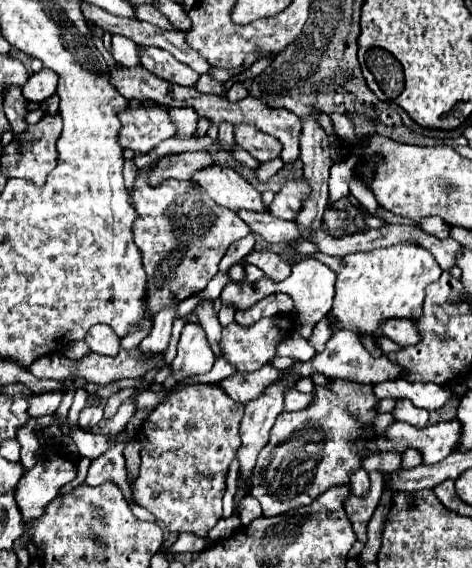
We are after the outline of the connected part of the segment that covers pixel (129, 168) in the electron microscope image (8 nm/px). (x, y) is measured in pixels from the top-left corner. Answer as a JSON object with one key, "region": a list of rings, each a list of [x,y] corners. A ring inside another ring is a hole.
{"region":[[[133,159],[125,160],[123,166],[123,177],[125,180],[126,189],[130,195],[131,189],[133,188],[133,182],[137,173],[137,169],[134,165]]]}

